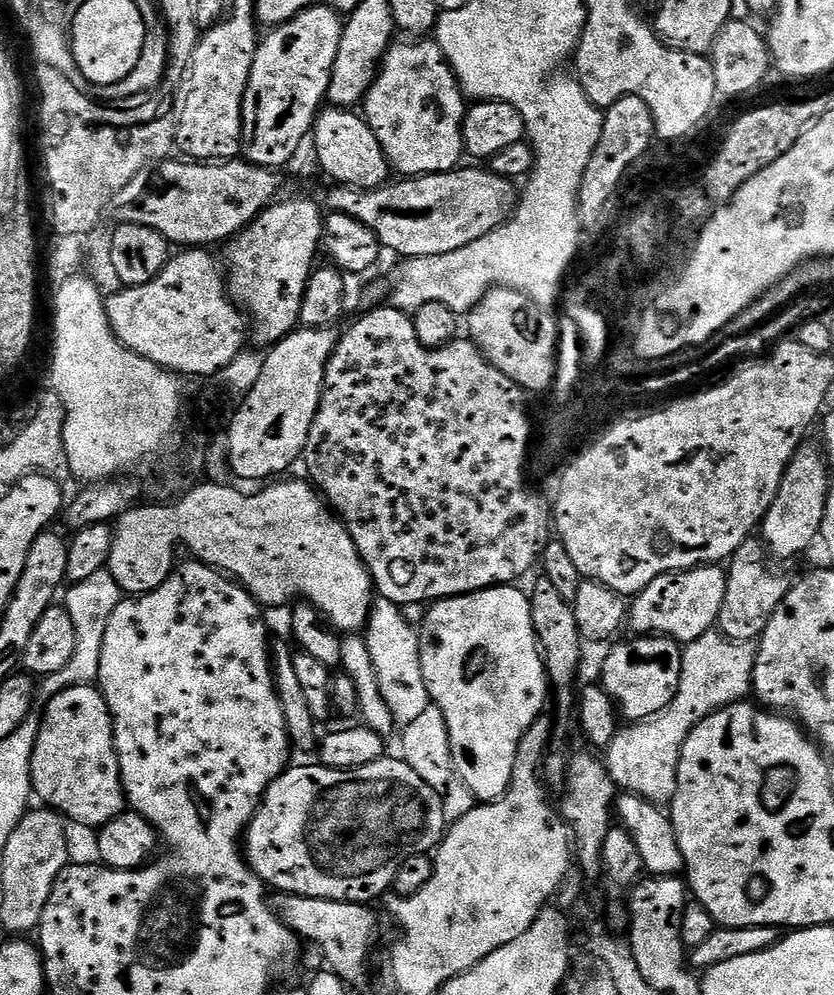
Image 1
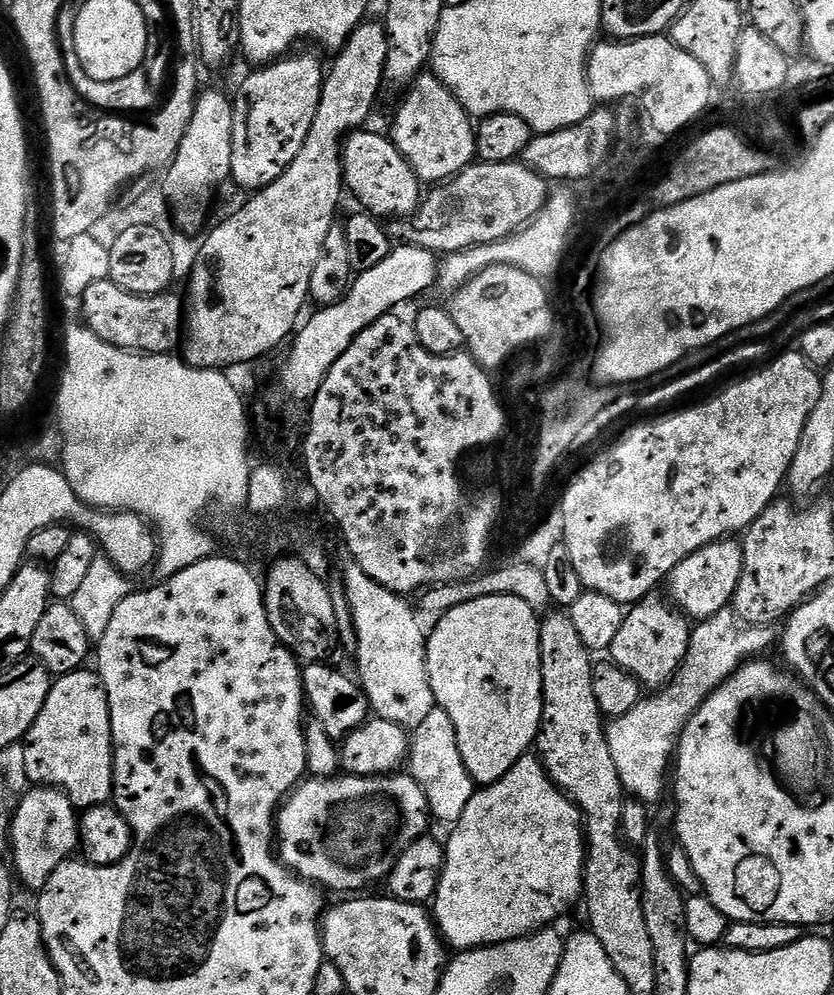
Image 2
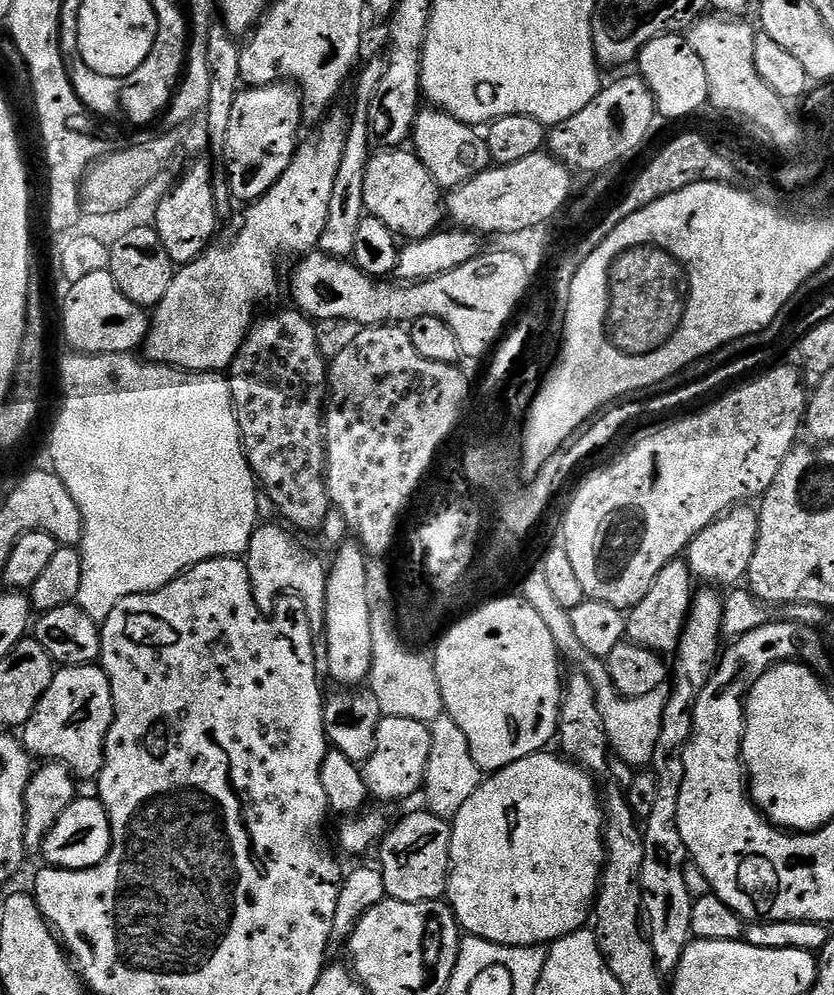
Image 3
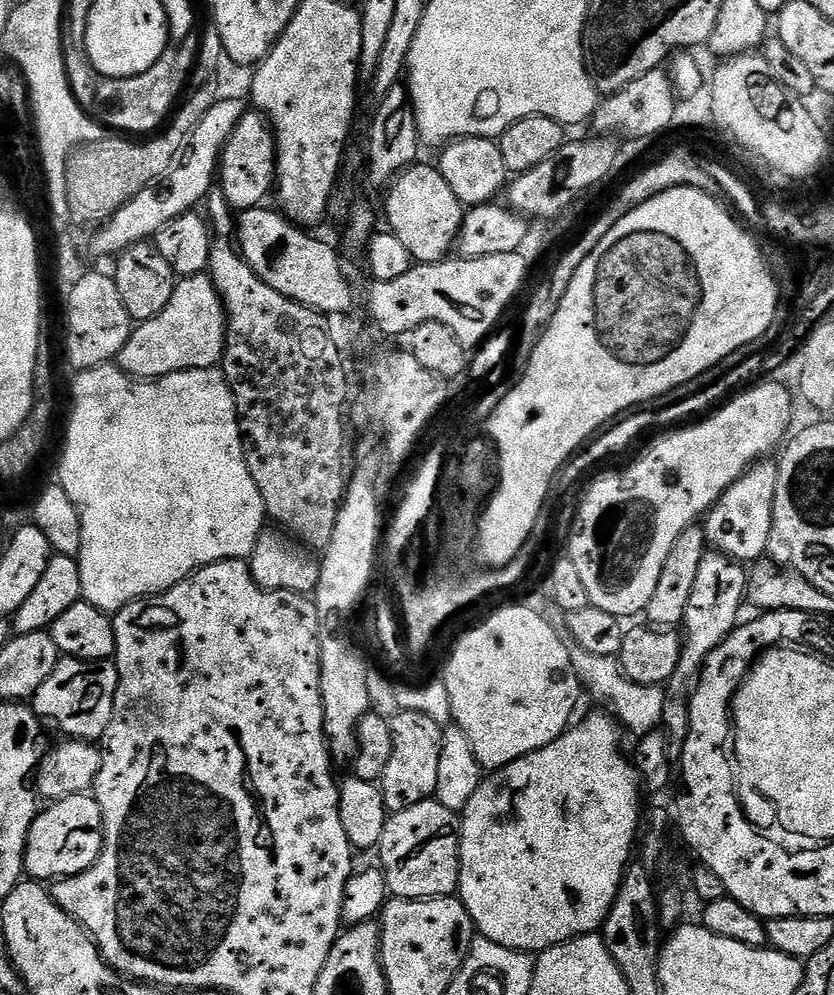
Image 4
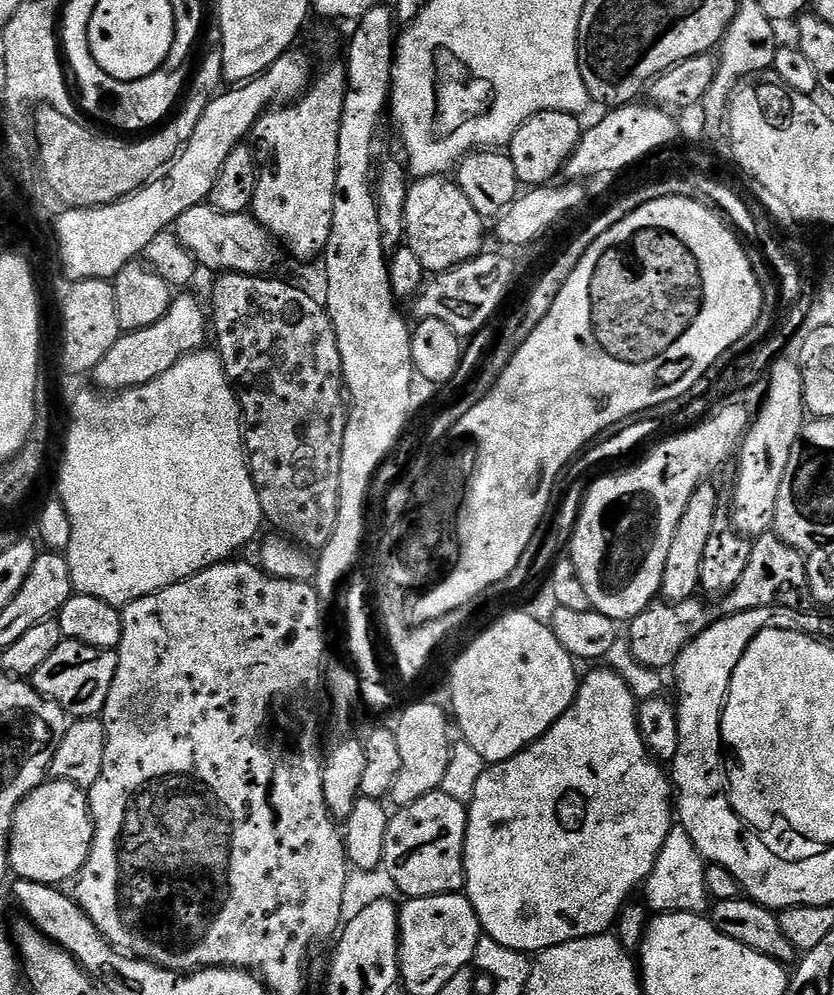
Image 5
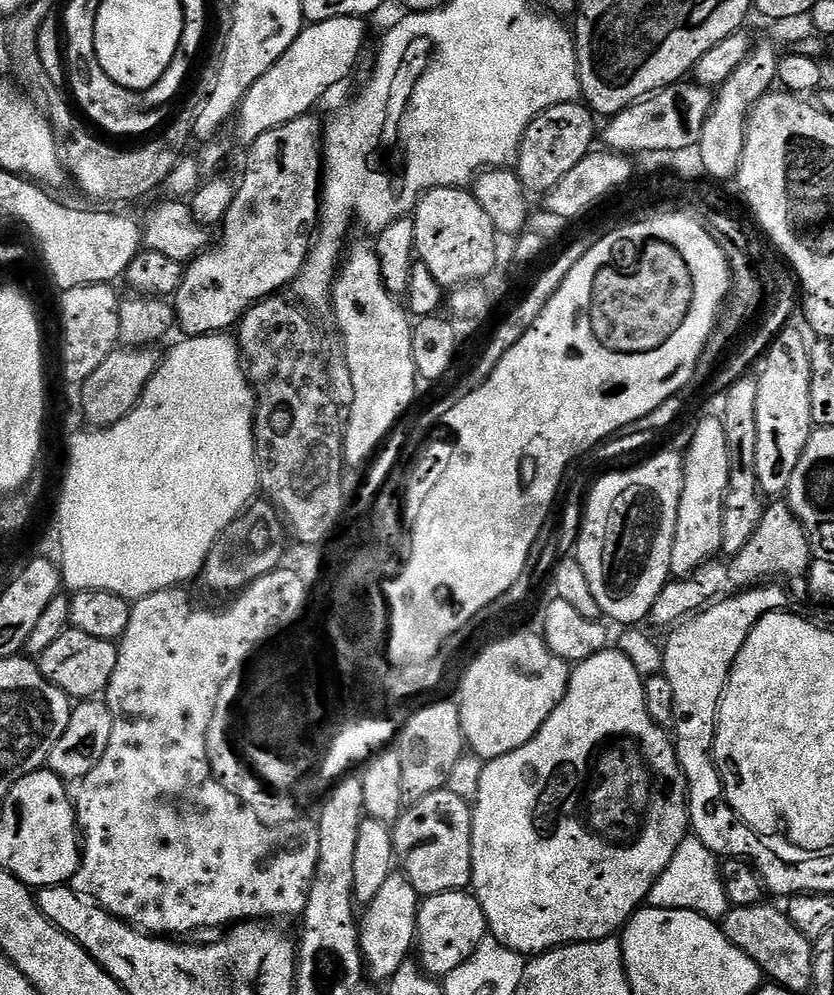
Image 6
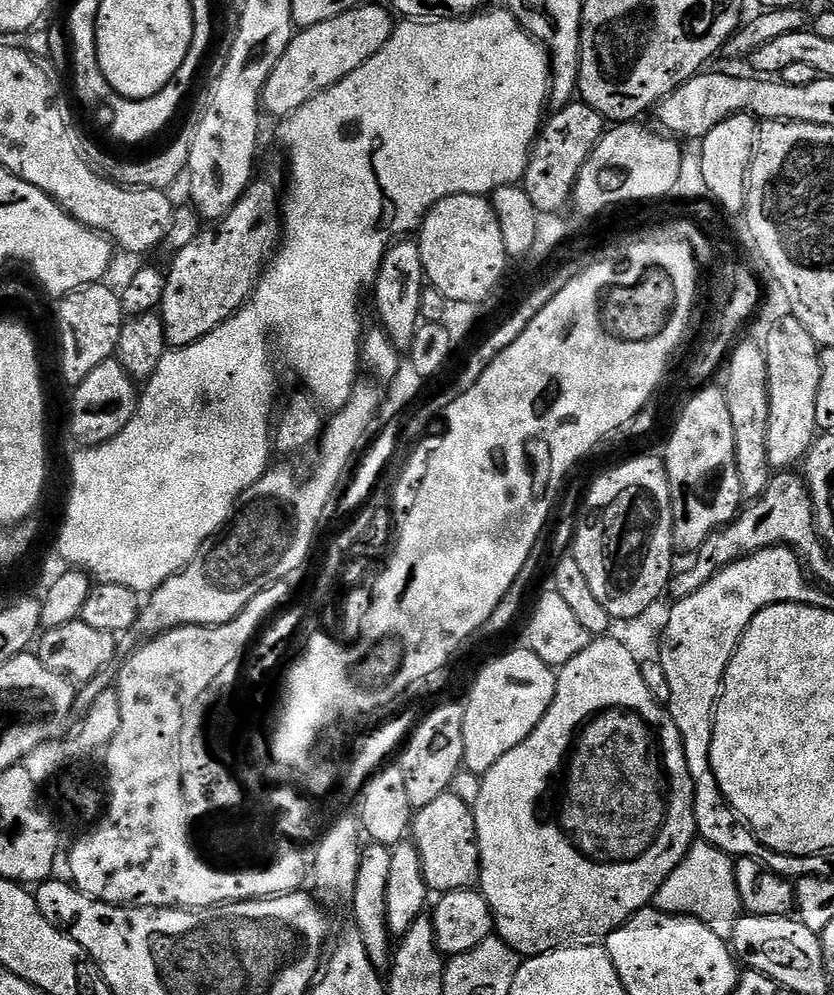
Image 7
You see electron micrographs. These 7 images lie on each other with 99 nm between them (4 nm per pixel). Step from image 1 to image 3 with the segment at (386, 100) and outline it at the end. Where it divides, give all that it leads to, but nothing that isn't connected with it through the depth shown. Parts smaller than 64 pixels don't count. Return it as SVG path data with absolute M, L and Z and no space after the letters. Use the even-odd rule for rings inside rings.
M428 106L418 114L414 133L414 151L426 166L426 170L430 170L430 174L441 189L459 188L461 184L482 174L492 164L487 139L476 132L479 131L473 125L463 124L462 121L454 119L438 108Z

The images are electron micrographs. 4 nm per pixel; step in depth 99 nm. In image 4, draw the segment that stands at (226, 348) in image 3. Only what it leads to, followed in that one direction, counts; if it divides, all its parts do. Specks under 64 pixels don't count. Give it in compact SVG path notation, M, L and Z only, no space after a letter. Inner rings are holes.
M206 274L183 277L166 310L133 327L126 346L120 351L118 366L126 375L138 380L160 380L191 368L215 369L224 358L227 329L228 317L224 315L224 304L212 279Z

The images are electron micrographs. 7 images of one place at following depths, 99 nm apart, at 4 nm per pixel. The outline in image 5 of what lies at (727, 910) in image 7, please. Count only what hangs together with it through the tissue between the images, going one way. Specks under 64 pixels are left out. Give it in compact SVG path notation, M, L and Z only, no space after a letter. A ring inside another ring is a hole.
M674 824L663 843L662 850L655 860L654 870L648 875L642 886L643 901L651 913L693 912L705 913L710 906L710 897L706 890L706 862L700 851L694 846L693 839L684 827Z

